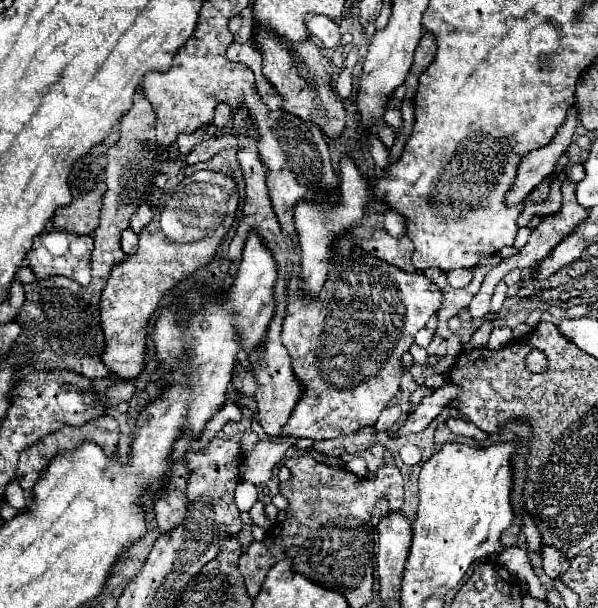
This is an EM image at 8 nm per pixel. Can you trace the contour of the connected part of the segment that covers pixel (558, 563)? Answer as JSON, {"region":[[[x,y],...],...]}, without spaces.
{"region":[[[544,544],[542,550],[540,550],[540,556],[542,556],[542,568],[550,578],[556,578],[556,576],[560,576],[562,572],[566,572],[570,568],[566,556],[560,554],[560,550],[556,550],[554,546]]]}

